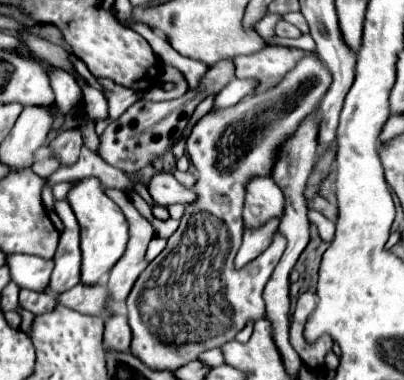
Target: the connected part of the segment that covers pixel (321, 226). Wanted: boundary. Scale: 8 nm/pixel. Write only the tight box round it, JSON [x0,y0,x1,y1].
[308,210,335,243]

